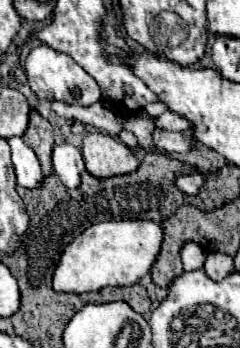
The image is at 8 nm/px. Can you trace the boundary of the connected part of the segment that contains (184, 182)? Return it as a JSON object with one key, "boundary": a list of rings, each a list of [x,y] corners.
{"boundary":[[[202,173],[182,175],[182,177],[178,177],[178,179],[176,179],[176,187],[178,187],[178,189],[182,189],[184,193],[188,193],[188,195],[196,195],[196,193],[200,191],[200,187],[202,187],[204,179],[206,179],[206,173],[204,173],[204,175],[202,175]]]}

